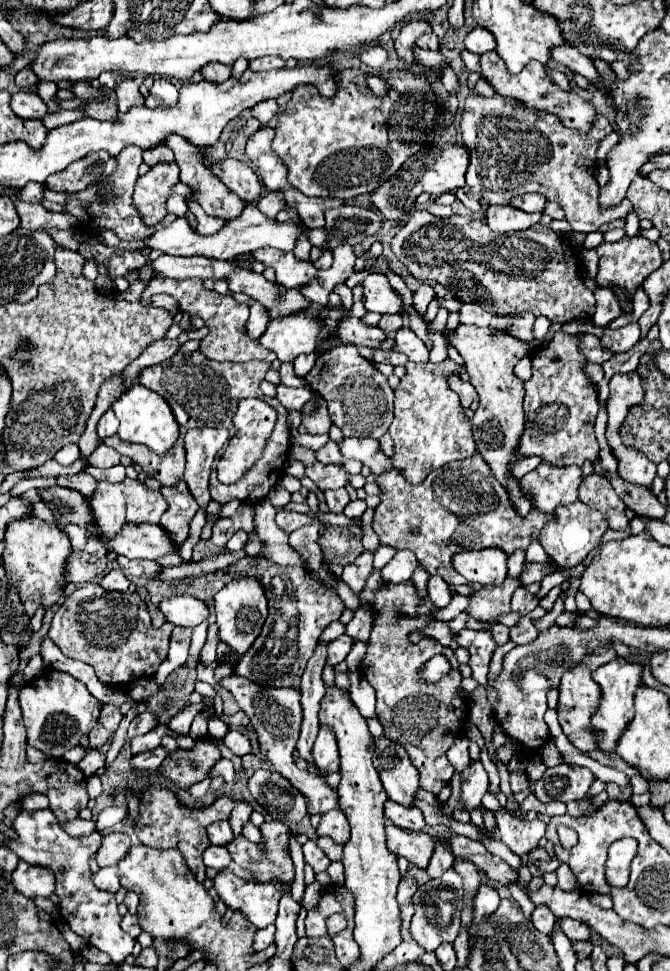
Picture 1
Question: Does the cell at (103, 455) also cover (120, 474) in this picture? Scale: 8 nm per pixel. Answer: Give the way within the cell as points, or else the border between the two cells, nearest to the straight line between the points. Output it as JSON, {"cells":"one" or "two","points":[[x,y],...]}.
{"cells":"two","points":[[91,465],[95,466],[96,468],[109,469],[120,464]]}

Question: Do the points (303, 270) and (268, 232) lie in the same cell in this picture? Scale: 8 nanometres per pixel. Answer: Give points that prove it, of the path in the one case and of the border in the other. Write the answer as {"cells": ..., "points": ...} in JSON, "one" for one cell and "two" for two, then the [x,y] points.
{"cells":"two","points":[[253,252],[261,248],[273,248],[275,250],[285,252],[293,251]]}

